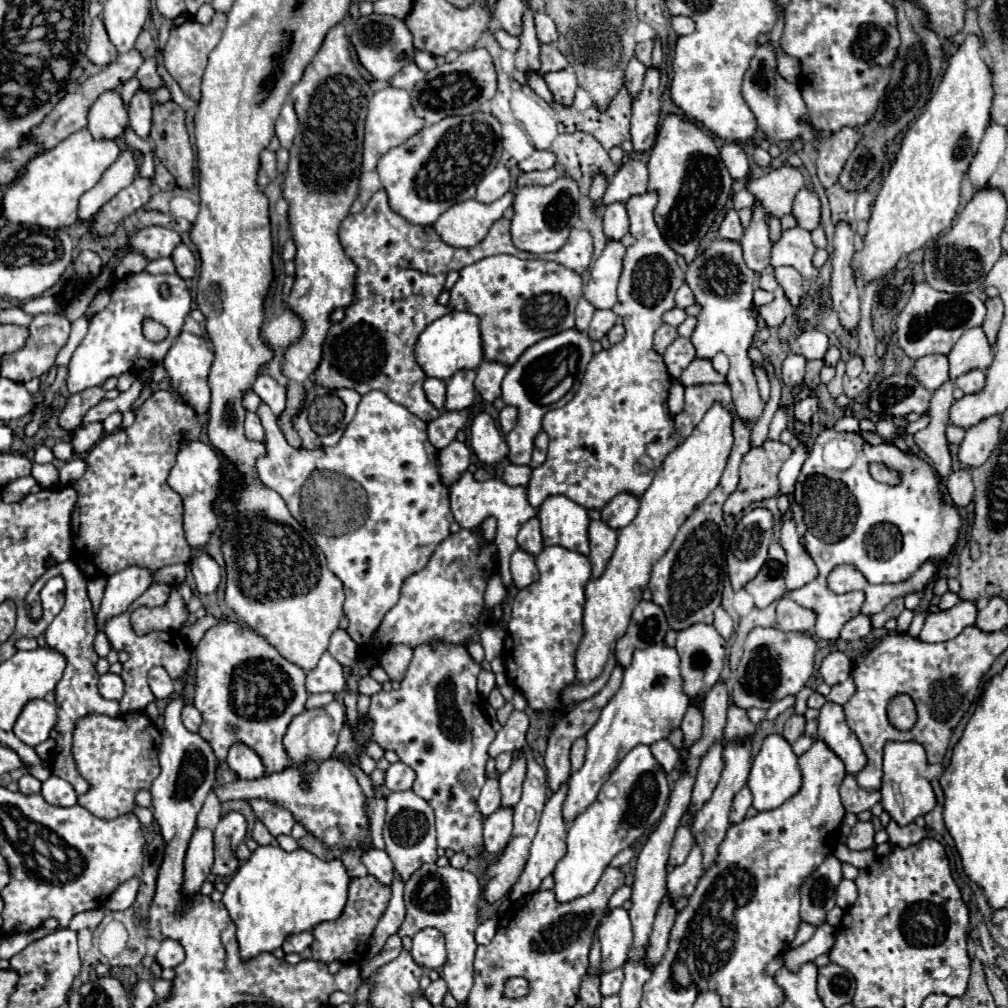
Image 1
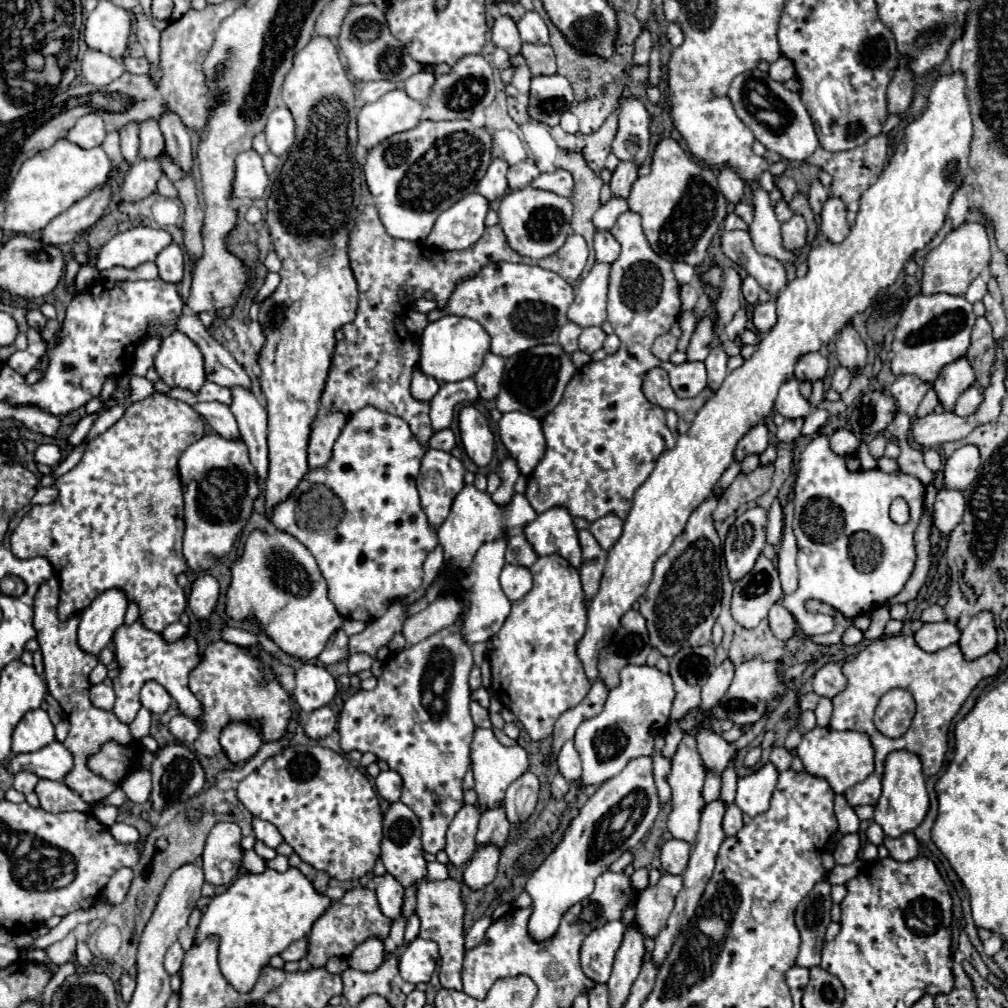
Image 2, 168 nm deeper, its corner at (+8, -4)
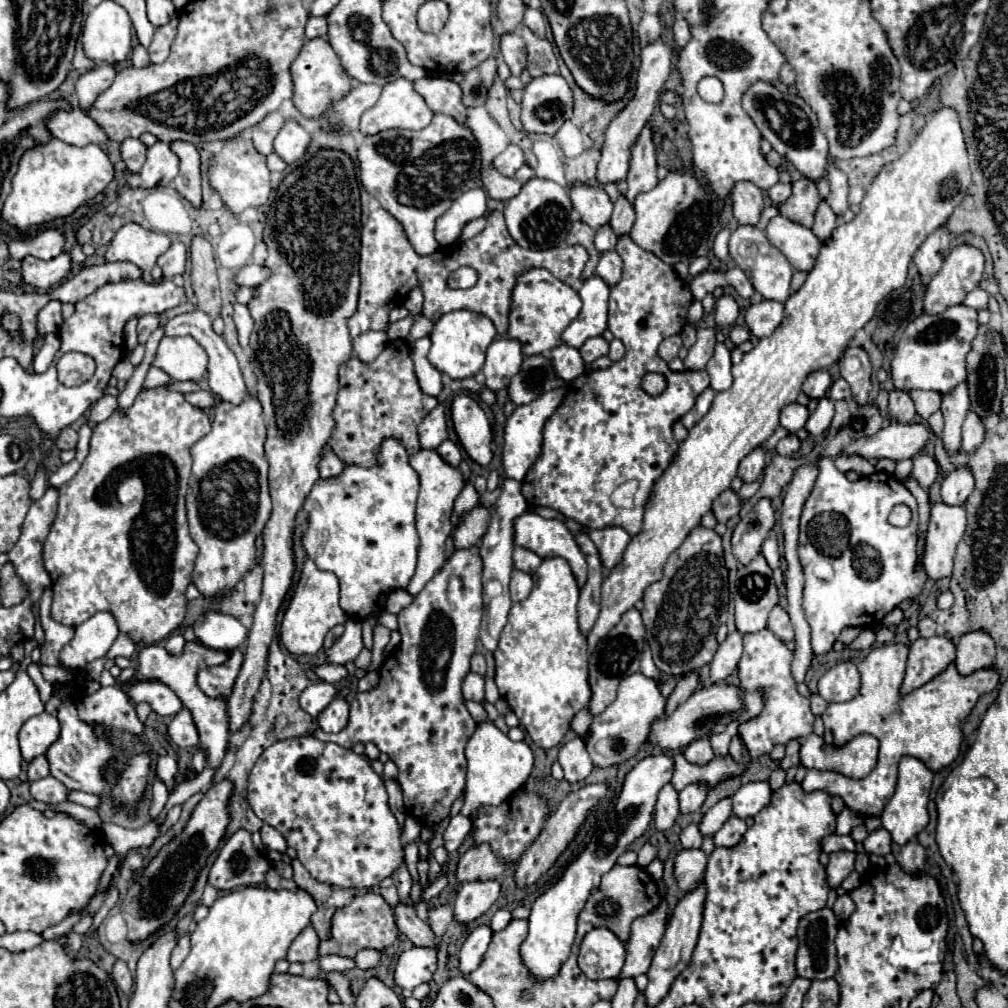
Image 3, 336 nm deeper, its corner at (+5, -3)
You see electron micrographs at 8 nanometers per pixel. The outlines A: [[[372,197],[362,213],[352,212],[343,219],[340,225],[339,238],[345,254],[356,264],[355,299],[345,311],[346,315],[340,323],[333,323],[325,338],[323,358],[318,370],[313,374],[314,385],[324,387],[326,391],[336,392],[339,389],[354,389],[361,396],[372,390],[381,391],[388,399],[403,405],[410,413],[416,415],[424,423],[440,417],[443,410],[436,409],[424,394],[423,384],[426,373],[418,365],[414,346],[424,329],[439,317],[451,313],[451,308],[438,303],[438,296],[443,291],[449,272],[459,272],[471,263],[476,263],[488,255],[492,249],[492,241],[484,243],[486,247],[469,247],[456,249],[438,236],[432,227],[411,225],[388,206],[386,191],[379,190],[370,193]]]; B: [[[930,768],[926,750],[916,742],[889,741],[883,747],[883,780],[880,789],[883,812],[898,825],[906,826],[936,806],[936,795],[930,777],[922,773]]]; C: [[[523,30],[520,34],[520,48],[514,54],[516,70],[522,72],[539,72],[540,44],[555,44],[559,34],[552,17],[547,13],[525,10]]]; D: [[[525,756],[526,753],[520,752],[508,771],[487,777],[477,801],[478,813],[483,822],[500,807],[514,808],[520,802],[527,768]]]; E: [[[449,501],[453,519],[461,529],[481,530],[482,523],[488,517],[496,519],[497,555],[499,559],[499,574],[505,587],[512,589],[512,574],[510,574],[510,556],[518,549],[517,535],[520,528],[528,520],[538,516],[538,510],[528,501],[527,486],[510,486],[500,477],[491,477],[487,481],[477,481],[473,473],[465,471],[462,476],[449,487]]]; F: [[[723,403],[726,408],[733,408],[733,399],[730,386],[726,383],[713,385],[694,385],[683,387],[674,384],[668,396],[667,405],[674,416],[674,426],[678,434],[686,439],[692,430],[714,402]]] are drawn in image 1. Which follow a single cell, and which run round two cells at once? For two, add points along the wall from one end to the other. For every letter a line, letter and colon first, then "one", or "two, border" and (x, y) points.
A: one
B: one
C: two, border (533, 12), (535, 34), (541, 43)
D: two, border (496, 776), (499, 786), (500, 806)
E: one
F: two, border (685, 388), (683, 408), (674, 416)

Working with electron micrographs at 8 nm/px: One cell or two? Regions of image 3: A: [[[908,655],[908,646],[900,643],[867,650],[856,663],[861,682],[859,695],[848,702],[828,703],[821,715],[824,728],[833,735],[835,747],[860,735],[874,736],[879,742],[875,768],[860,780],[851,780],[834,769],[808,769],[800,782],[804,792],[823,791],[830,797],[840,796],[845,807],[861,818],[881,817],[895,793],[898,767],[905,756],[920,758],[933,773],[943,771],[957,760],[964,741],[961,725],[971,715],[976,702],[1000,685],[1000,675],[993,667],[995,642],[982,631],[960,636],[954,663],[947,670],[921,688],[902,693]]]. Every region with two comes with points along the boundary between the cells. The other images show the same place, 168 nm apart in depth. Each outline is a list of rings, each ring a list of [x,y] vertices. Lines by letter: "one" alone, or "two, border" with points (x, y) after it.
A: two, border (954, 663), (954, 667), (962, 675), (969, 675), (977, 669), (992, 667)

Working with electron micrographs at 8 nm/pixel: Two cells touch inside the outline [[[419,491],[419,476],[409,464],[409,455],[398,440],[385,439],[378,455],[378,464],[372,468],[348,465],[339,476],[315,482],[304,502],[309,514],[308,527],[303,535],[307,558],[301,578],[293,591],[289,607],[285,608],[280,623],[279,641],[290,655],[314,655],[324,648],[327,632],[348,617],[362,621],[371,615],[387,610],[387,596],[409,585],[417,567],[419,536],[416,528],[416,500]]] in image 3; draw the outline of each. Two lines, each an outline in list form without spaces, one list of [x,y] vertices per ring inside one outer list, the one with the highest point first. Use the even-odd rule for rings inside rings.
[[[385,439],[378,455],[378,464],[376,464],[375,467],[362,468],[355,465],[348,465],[337,477],[330,479],[320,477],[317,479],[309,496],[307,496],[304,502],[304,510],[309,514],[309,523],[302,537],[302,544],[307,552],[307,557],[315,562],[319,570],[333,572],[339,579],[340,608],[347,614],[347,617],[351,617],[353,620],[362,621],[365,620],[367,616],[379,615],[380,612],[388,608],[386,603],[387,596],[389,596],[391,592],[394,592],[394,590],[399,590],[399,588],[404,589],[409,585],[409,580],[411,580],[411,577],[415,574],[417,567],[417,549],[419,547],[419,536],[416,528],[416,500],[418,491],[419,476],[409,464],[409,455],[407,455],[405,447],[402,446],[398,440]]]
[[[307,557],[302,568],[301,578],[293,591],[289,607],[285,608],[284,618],[280,623],[279,641],[290,655],[314,655],[324,648],[327,632],[338,624],[348,620],[347,614],[340,608],[339,579],[333,572],[319,570],[315,562]]]

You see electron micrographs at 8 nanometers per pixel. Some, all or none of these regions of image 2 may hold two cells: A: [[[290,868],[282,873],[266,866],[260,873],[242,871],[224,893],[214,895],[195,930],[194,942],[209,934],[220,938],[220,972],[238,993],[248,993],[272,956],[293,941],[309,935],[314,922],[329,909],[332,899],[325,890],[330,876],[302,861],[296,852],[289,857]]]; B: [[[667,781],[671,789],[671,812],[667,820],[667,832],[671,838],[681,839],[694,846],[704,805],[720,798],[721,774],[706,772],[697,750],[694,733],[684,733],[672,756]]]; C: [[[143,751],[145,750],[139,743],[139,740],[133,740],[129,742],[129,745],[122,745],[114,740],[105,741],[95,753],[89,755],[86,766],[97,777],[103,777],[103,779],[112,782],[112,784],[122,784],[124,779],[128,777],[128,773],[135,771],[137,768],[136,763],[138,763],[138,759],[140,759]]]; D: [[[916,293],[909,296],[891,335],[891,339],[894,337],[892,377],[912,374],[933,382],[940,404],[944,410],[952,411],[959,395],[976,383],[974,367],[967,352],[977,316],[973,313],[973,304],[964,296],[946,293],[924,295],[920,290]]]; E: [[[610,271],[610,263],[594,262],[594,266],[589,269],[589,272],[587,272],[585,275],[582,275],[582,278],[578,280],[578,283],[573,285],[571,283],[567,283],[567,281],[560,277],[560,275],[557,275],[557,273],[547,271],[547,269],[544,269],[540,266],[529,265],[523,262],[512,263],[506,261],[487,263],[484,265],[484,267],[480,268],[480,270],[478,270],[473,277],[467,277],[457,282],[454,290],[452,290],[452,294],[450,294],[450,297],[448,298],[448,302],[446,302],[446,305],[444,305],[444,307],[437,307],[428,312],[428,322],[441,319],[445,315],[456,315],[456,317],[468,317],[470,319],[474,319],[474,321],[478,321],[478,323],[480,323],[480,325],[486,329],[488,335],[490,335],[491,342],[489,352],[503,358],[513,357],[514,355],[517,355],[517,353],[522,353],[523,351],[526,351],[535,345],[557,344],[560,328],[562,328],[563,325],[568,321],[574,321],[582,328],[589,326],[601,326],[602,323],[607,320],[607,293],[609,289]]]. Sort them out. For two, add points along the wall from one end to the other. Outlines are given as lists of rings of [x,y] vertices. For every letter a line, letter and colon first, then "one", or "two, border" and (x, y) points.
A: two, border (290, 866), (295, 866), (317, 888), (324, 892)
B: two, border (707, 772), (701, 790), (702, 797), (706, 802)
C: one
D: two, border (966, 356), (962, 355), (949, 362), (932, 381)
E: two, border (575, 285), (574, 298), (566, 312), (569, 320)

